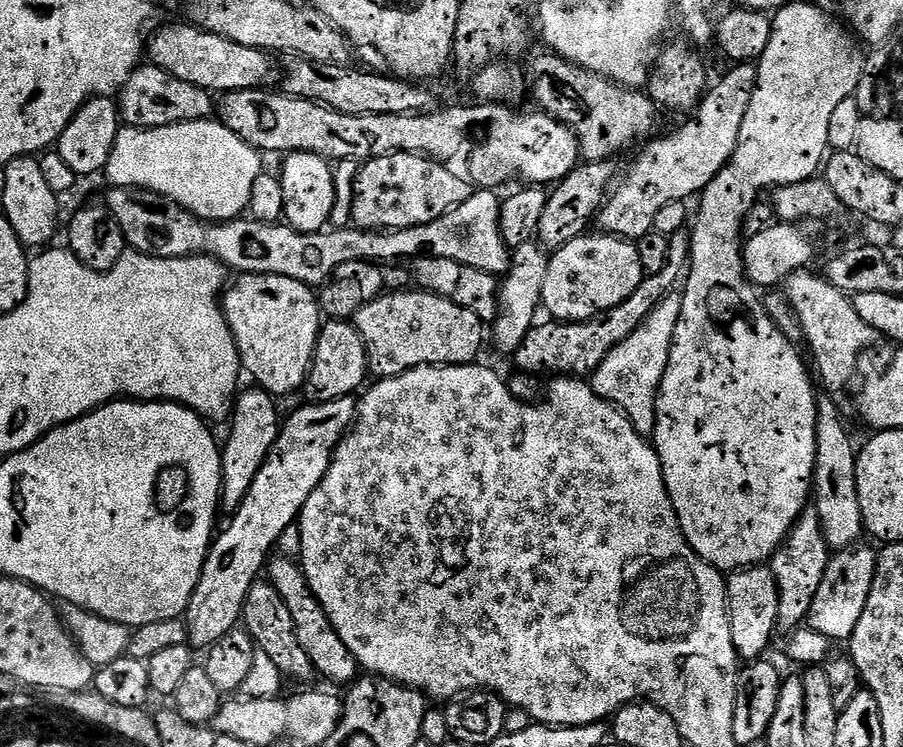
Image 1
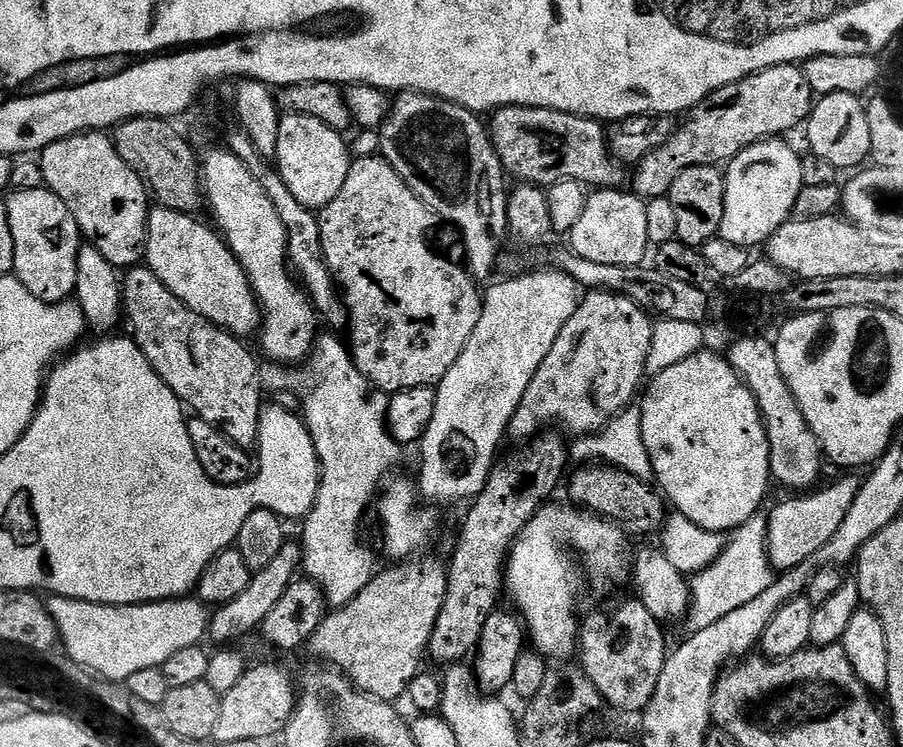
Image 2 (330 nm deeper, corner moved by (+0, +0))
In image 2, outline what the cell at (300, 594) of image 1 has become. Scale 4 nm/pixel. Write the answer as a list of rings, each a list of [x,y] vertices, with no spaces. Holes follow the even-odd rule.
[[[146,266],[127,269],[122,276],[122,312],[126,324],[132,327],[130,339],[146,354],[146,362],[174,390],[180,403],[192,408],[197,417],[219,426],[223,433],[238,447],[251,449],[262,432],[262,408],[260,412],[260,384],[262,388],[262,368],[256,365],[252,352],[239,336],[232,336],[226,330],[211,324],[194,310],[190,310]]]

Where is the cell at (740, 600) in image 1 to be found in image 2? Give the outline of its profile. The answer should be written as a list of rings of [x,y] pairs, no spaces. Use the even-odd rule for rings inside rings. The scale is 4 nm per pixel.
[[[840,480],[829,488],[823,488],[811,494],[793,495],[788,498],[792,500],[782,501],[772,513],[767,513],[768,560],[777,573],[806,562],[814,554],[818,554],[818,550],[822,550],[826,542],[830,542],[838,526],[842,524],[842,518],[846,518],[847,511],[854,503],[860,489],[860,480]]]

